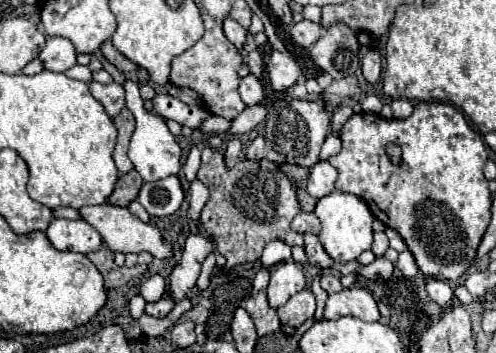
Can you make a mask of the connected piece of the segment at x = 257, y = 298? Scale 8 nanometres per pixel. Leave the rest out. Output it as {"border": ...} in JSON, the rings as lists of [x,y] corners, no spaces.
{"border":[[[264,290],[246,300],[246,310],[248,310],[250,318],[254,320],[256,332],[260,336],[272,334],[272,332],[276,332],[280,328],[280,320],[276,316],[276,310],[268,304],[268,298],[266,298]]]}

